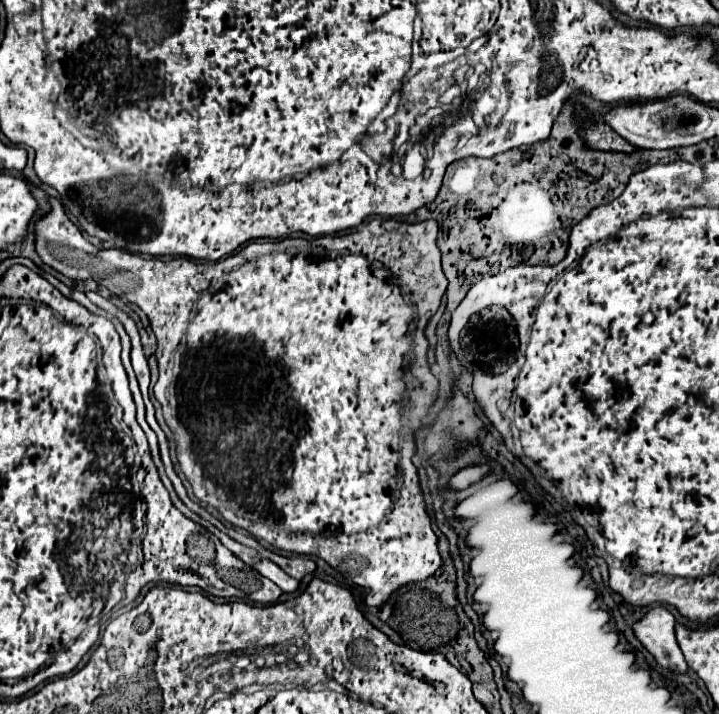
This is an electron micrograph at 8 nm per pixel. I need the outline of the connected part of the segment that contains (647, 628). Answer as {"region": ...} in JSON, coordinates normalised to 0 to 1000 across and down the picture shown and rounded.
{"region":[[[928,850],[903,853],[883,875],[883,892],[911,920],[919,934],[930,934],[942,943],[955,943],[955,929],[939,898],[939,864]]]}

